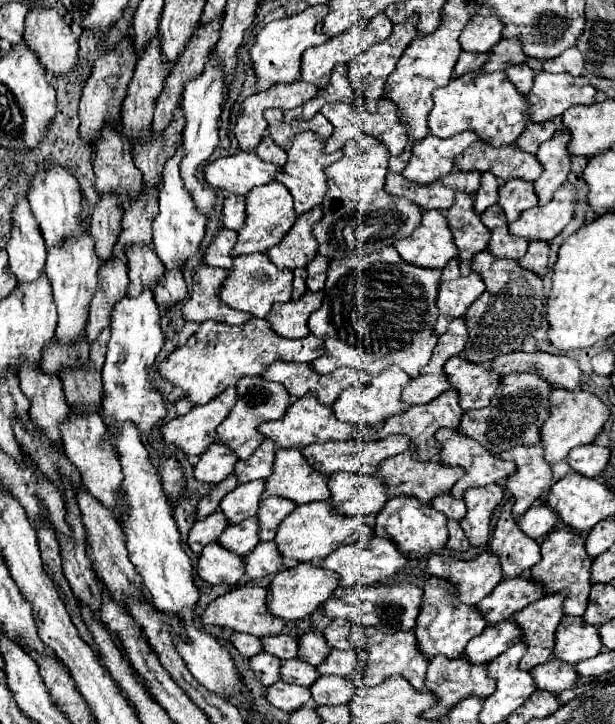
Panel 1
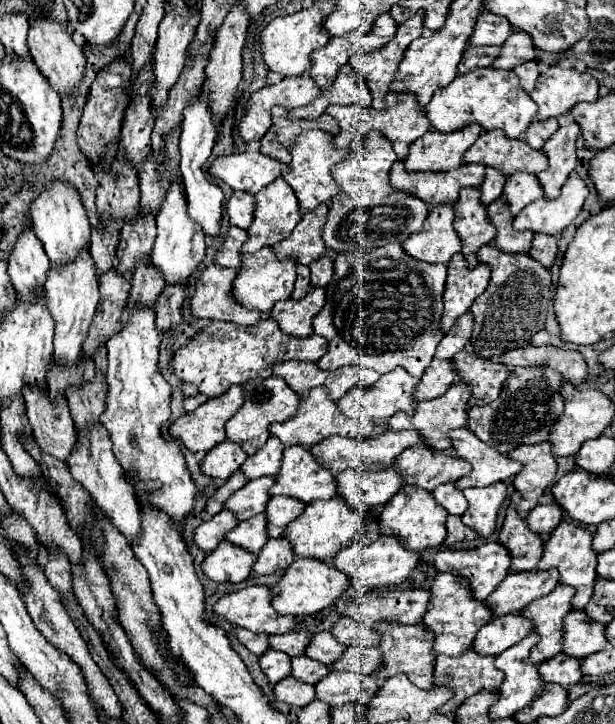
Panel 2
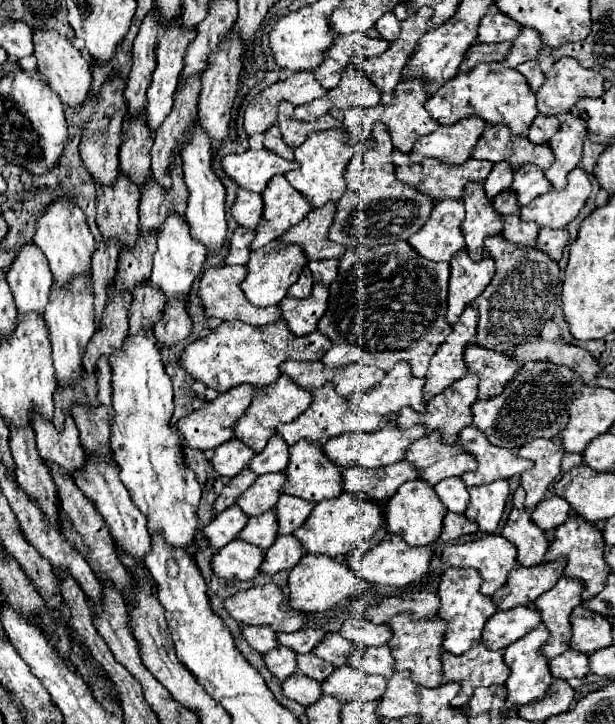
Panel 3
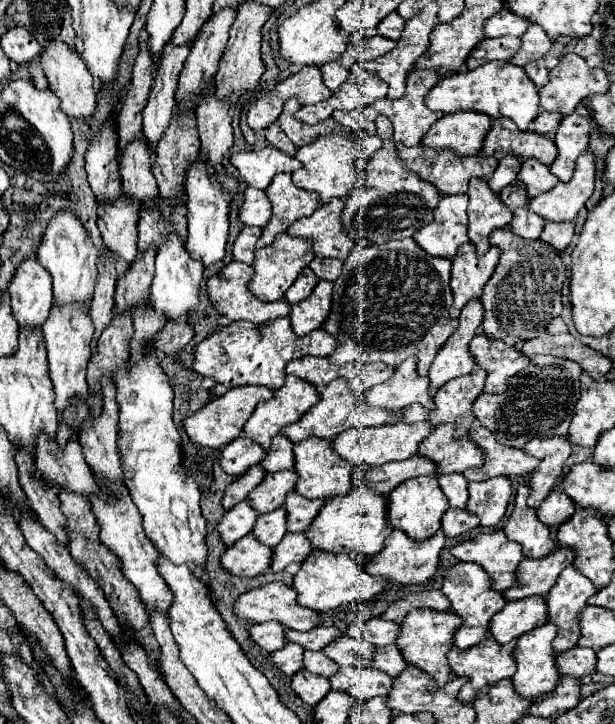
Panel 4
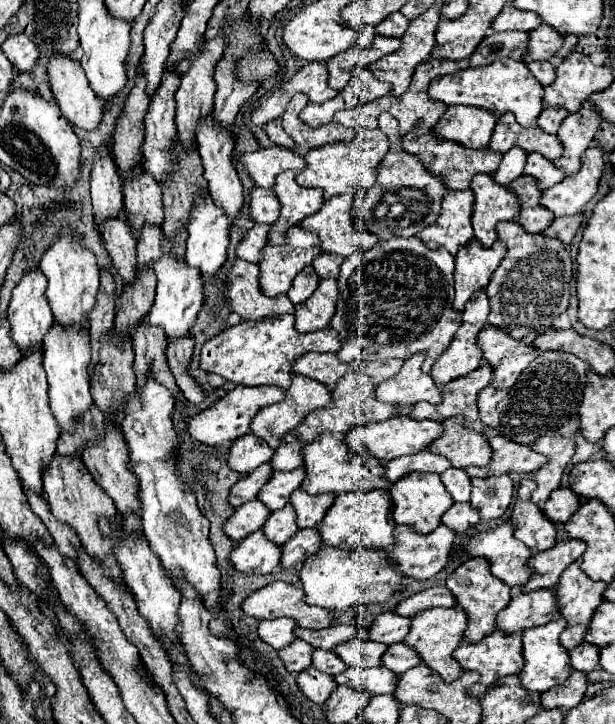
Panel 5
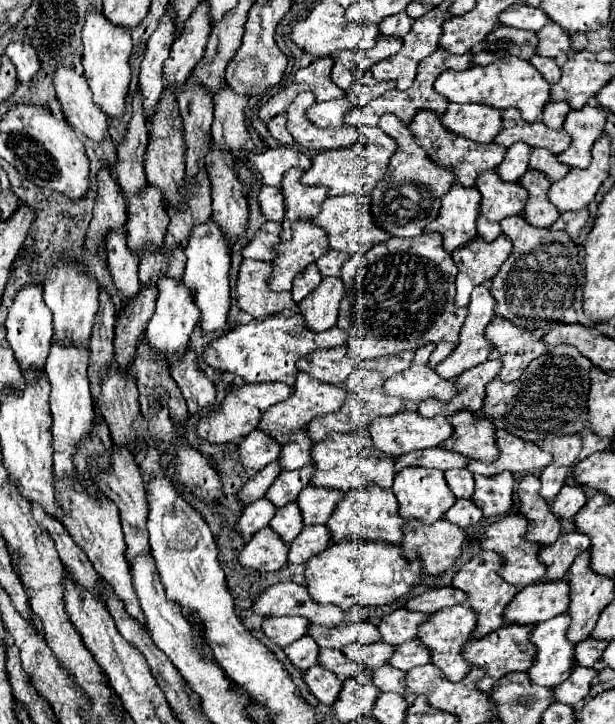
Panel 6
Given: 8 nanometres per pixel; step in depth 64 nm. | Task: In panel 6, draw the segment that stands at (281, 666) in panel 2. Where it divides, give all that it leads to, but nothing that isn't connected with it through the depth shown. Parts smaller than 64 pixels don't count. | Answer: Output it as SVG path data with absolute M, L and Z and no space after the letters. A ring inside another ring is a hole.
M304 636L304 638L296 640L294 644L290 644L288 648L284 648L284 652L294 662L296 668L308 670L308 668L312 668L312 666L318 664L320 646L316 644L316 640L312 640L312 636Z

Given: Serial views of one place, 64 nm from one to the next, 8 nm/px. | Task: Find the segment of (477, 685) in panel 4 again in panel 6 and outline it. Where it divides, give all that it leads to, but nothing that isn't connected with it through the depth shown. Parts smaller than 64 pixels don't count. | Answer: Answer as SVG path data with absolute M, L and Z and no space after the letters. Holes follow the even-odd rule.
M510 624L484 638L472 638L464 646L464 658L474 666L486 668L486 674L492 678L502 678L508 672L524 672L532 666L532 656L536 656L536 648L530 642L532 628L532 624Z

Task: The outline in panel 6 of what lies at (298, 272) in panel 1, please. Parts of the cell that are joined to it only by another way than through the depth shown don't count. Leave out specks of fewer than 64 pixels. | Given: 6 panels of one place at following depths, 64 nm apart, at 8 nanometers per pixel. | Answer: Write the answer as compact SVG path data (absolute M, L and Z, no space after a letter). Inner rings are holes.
M310 264L310 266L308 266L302 274L298 274L296 280L294 280L294 286L292 286L292 298L294 298L294 302L298 304L300 300L304 300L304 298L320 284L320 280L322 280L320 270L316 268L316 264Z

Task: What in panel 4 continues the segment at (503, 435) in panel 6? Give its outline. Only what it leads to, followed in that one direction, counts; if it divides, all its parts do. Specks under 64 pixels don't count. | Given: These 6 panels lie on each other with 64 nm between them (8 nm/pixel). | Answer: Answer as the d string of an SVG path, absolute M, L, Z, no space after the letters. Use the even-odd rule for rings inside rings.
M484 426L474 430L474 440L484 450L484 466L466 470L464 476L468 480L488 480L494 476L526 476L532 474L540 464L540 460L528 456L528 452L496 442L492 432L488 432L488 428Z

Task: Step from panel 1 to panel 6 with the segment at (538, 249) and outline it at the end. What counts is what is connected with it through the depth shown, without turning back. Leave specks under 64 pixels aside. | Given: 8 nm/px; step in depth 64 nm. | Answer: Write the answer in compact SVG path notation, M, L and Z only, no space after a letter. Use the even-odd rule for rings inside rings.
M588 208L580 212L566 212L566 214L560 214L560 218L550 226L550 230L566 230L572 238L576 238L588 220L590 220Z

